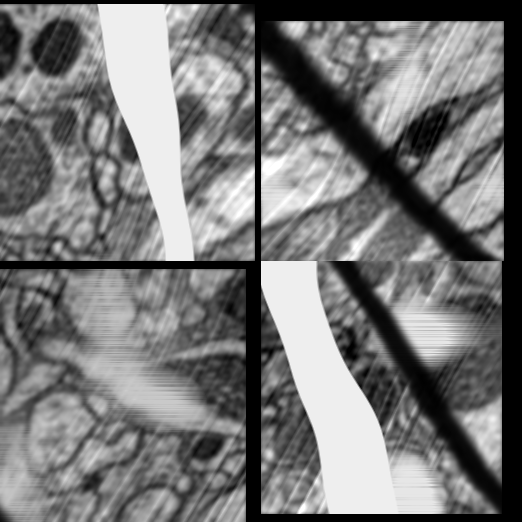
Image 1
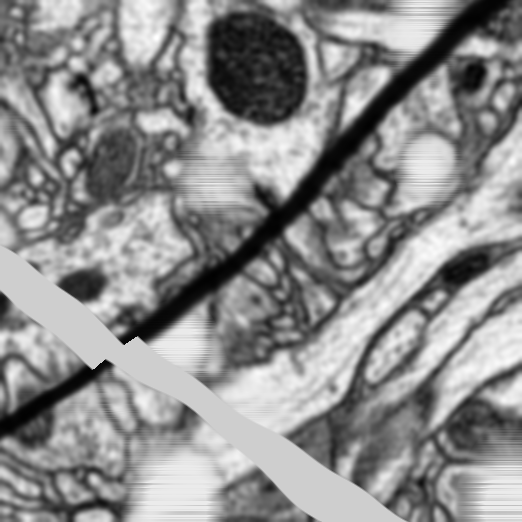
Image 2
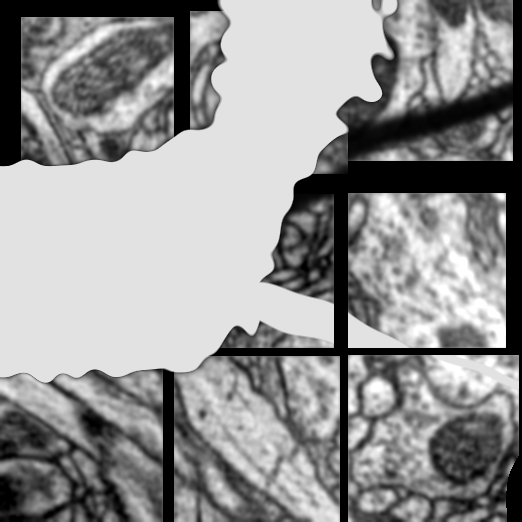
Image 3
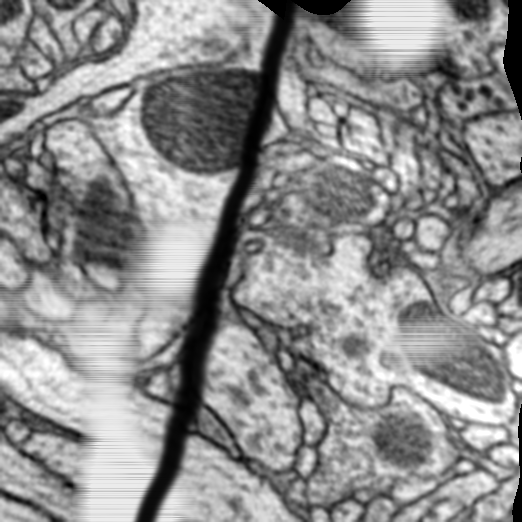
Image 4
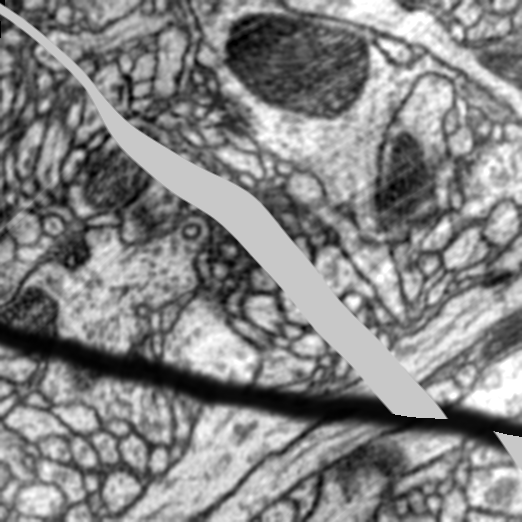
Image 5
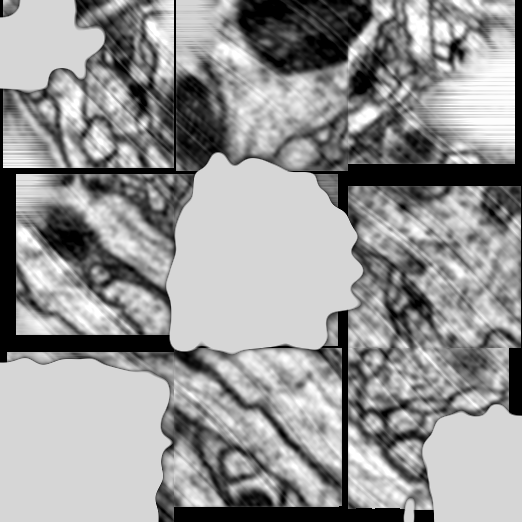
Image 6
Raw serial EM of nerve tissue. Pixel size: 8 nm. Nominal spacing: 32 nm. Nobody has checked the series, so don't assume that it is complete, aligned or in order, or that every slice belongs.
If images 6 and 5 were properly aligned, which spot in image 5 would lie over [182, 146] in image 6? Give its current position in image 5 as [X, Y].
[413, 212]

